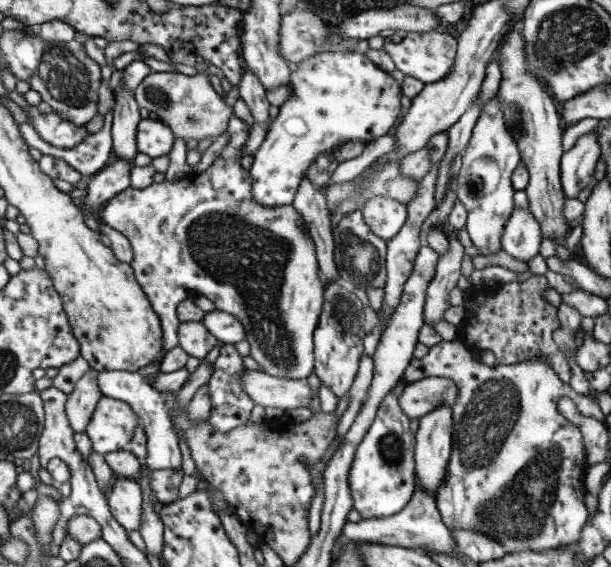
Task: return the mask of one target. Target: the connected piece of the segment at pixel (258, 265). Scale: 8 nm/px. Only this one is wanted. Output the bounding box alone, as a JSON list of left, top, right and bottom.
[97,114,324,380]

